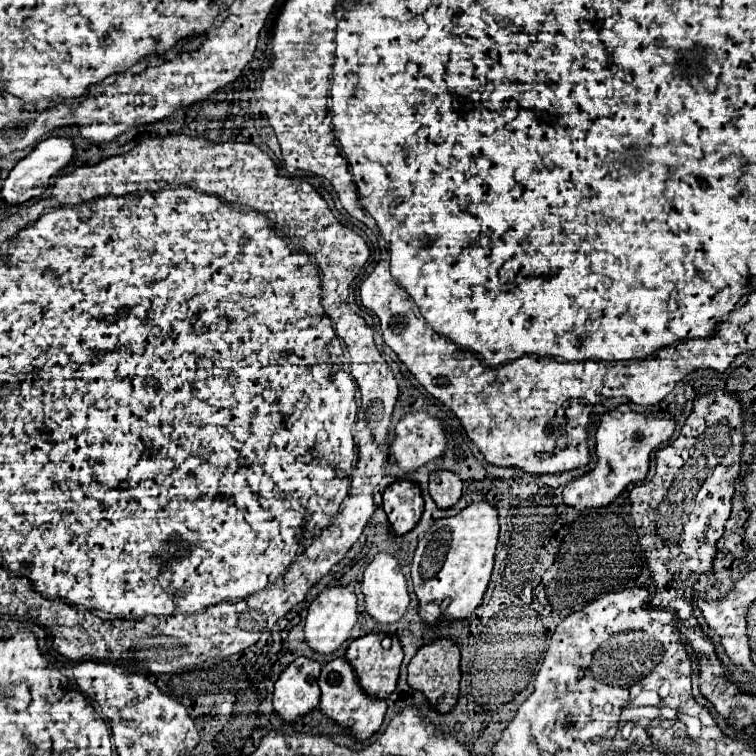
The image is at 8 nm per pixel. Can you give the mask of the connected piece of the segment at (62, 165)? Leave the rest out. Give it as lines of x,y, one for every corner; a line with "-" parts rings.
53,136
53,138
39,142
33,148
33,152
29,156
25,156
23,160
19,160
17,166
11,170
11,174
7,176
7,180
1,186
1,198
7,204
23,204
35,196
41,196
45,192
45,188
49,186
49,180
57,172
65,170
73,158
75,158
75,142
71,136

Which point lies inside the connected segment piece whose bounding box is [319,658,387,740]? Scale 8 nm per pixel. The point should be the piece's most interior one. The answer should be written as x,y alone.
342,699

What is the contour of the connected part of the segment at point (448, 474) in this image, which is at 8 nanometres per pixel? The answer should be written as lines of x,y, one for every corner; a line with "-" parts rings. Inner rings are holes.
435,470
429,474
429,492
439,508
453,506
463,490
463,482
451,470

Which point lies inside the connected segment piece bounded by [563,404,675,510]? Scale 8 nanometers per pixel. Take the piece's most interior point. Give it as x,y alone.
624,440

